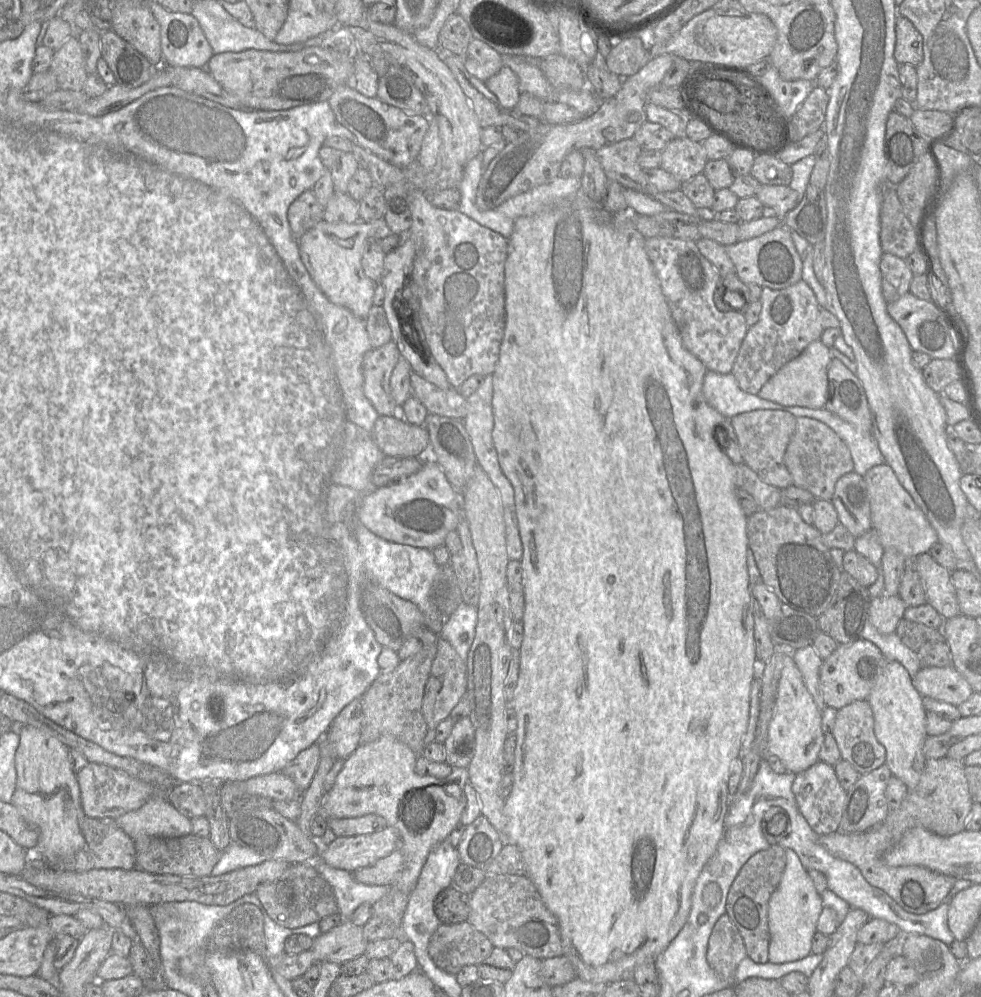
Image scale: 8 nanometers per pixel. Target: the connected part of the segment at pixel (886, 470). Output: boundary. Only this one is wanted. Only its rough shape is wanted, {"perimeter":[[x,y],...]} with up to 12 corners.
{"perimeter":[[886,463],[863,476],[871,526],[906,559],[939,541]]}

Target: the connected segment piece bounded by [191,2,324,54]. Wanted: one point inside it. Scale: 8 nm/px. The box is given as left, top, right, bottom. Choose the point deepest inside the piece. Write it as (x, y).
(224, 36)

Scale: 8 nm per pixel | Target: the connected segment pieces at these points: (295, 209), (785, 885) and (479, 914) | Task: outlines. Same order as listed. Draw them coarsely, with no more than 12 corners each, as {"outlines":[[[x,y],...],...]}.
{"outlines":[[[312,189],[287,211],[292,237],[299,241],[323,220],[324,208]],[[797,854],[768,904],[768,962],[811,954],[824,907]],[[488,874],[466,921],[494,947],[564,955],[527,875]]]}

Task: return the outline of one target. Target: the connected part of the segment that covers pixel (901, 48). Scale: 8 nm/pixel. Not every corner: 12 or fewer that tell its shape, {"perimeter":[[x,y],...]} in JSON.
{"perimeter":[[898,15],[894,58],[917,67],[923,38],[913,23]]}

